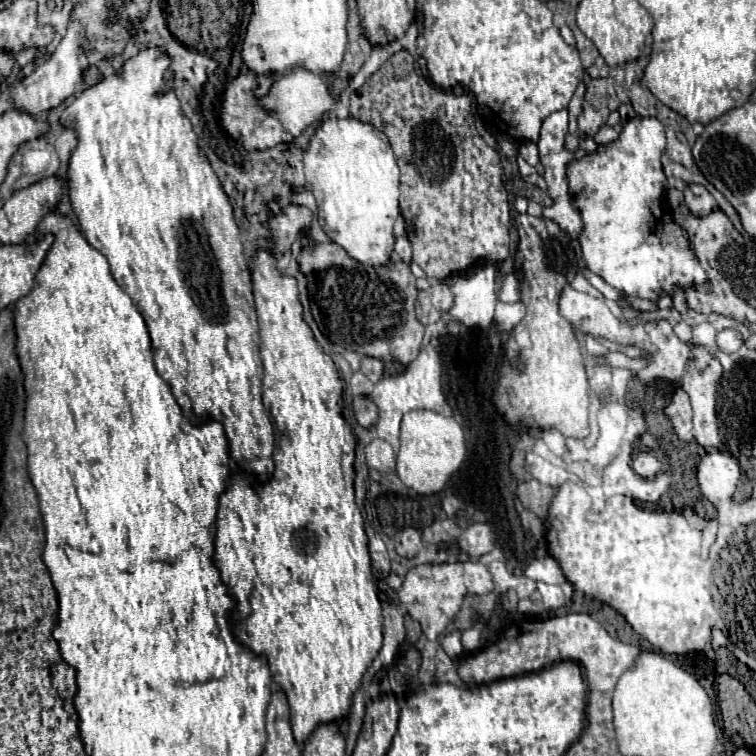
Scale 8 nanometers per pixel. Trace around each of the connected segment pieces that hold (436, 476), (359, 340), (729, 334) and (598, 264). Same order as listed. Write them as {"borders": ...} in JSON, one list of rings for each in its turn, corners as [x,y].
{"borders":[[[[447,400],[440,412],[432,410],[410,410],[402,418],[400,428],[400,450],[396,458],[396,472],[404,486],[418,494],[434,494],[444,489],[454,472],[458,472],[466,456],[464,432],[456,422]]],[[[326,242],[326,244],[314,244],[302,248],[302,252],[298,254],[298,268],[308,280],[308,298],[310,298],[312,316],[320,332],[330,342],[342,346],[344,350],[352,350],[362,356],[372,356],[382,362],[398,360],[402,364],[408,364],[410,360],[414,360],[414,356],[418,356],[424,336],[424,326],[418,322],[414,314],[414,300],[418,292],[416,278],[404,262],[370,268],[352,260],[344,252],[344,248],[338,248],[338,244]]],[[[722,330],[716,336],[716,344],[718,344],[720,352],[732,354],[732,352],[740,350],[740,346],[744,344],[744,340],[742,340],[742,336],[740,336],[738,330]]],[[[634,116],[624,124],[618,140],[612,144],[600,144],[596,152],[586,154],[580,160],[572,160],[566,166],[572,206],[582,218],[582,232],[578,242],[588,270],[604,278],[612,288],[624,292],[626,296],[648,300],[658,300],[660,292],[672,294],[674,288],[698,288],[708,282],[698,256],[690,248],[688,232],[680,228],[670,214],[664,214],[660,206],[662,194],[668,188],[660,162],[664,148],[666,136],[662,124],[654,118]]]]}

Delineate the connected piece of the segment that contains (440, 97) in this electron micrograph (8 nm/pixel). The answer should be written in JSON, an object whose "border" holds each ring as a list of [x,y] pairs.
{"border":[[[400,50],[396,52],[390,60],[386,60],[368,80],[362,88],[358,88],[352,96],[350,96],[350,116],[361,120],[366,123],[372,124],[374,128],[382,130],[388,140],[390,140],[390,146],[394,150],[394,156],[396,156],[396,162],[398,162],[398,168],[400,168],[400,210],[406,218],[406,230],[408,230],[408,238],[410,238],[410,244],[412,244],[412,250],[414,250],[414,256],[412,260],[420,264],[420,268],[426,272],[428,278],[438,278],[438,280],[444,280],[448,278],[448,274],[452,272],[458,272],[458,270],[466,270],[471,267],[478,260],[485,260],[487,263],[498,264],[498,262],[504,261],[509,256],[510,235],[509,230],[511,226],[510,215],[510,201],[508,192],[503,182],[503,168],[500,164],[500,156],[494,148],[490,148],[482,136],[478,134],[474,120],[472,120],[472,114],[470,114],[470,106],[474,105],[475,99],[470,94],[462,94],[460,96],[454,95],[452,92],[442,90],[442,88],[436,88],[434,84],[428,84],[422,76],[416,74],[414,70],[414,60],[412,56],[406,52],[406,50]]]}

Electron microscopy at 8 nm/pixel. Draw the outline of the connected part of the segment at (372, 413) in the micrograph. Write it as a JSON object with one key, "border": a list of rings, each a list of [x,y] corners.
{"border":[[[356,396],[352,408],[354,408],[354,418],[356,418],[356,422],[358,422],[362,428],[370,428],[370,426],[376,424],[376,420],[378,420],[378,410],[376,410],[376,404],[374,404],[370,398],[366,398],[366,396]]]}

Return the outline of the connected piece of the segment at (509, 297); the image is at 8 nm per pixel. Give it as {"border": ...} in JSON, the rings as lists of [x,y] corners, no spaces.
{"border":[[[504,274],[502,276],[502,288],[498,298],[502,302],[518,302],[520,300],[520,290],[518,290],[518,280],[514,274]]]}

